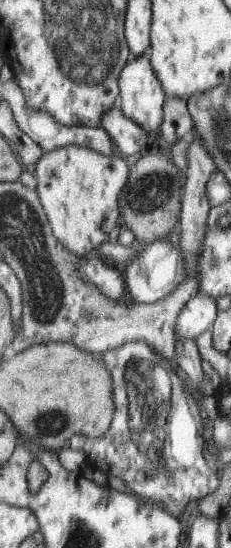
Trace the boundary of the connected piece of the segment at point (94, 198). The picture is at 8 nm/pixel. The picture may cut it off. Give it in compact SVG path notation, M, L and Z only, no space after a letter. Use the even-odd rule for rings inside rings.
M69 145L65 147L59 147L54 149L54 151L46 152L39 159L39 162L36 165L33 165L31 171L37 180L37 191L39 192L39 197L45 206L46 212L50 216L50 225L53 227L54 237L58 239L59 242L62 243L63 247L67 250L70 250L75 256L80 259L93 257L95 252L98 251L99 247L107 241L107 237L109 237L109 233L117 227L117 221L119 221L119 193L123 191L123 187L126 187L127 179L130 179L129 171L127 171L127 163L125 163L127 159L117 157L117 156L106 156L105 154L98 153L97 150L89 149L87 146L79 146L79 145Z

